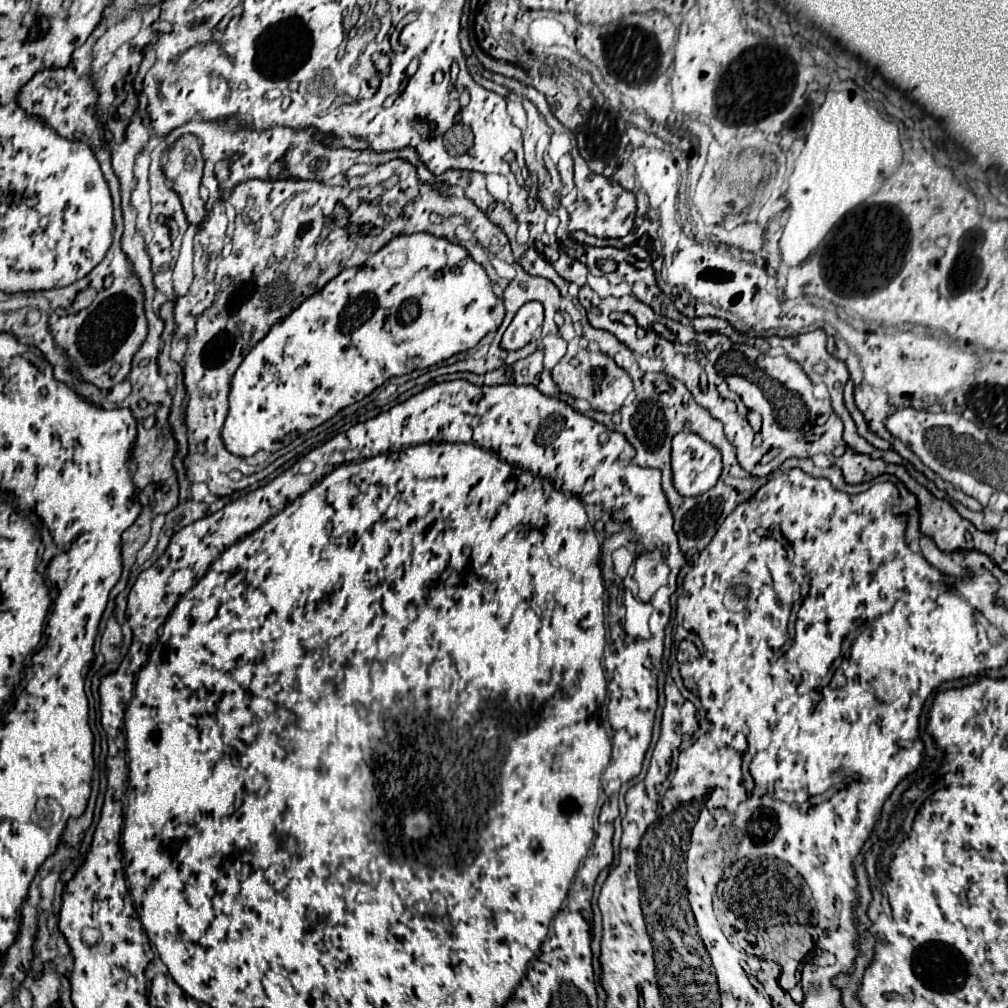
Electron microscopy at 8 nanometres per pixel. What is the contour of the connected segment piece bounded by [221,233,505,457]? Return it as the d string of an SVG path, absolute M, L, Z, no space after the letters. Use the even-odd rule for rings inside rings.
M427 233L401 235L399 239L393 239L387 247L383 247L379 253L371 255L361 267L353 267L353 269L341 271L335 279L331 279L331 283L327 283L327 287L323 287L323 291L319 291L319 295L313 295L299 309L295 309L291 317L287 317L283 323L271 327L267 337L263 341L259 341L251 349L251 353L239 365L239 371L235 373L235 379L231 383L229 415L227 415L223 431L221 431L225 447L233 455L239 455L239 457L253 457L257 451L267 451L267 453L279 451L282 447L290 444L296 437L315 429L315 427L319 427L323 421L335 417L343 407L353 405L355 401L361 401L363 397L371 395L387 379L411 373L415 369L427 369L427 367L431 367L435 363L441 363L441 361L461 353L461 351L467 351L467 349L475 347L481 341L481 337L485 337L489 331L497 331L499 329L503 317L505 317L503 299L493 293L491 281L487 277L487 271L479 263L475 263L471 259L471 255L461 245L457 245L453 241L447 241L447 239L435 239L435 235L427 235ZM393 253L403 253L405 255L405 263L401 267L397 267L397 269L391 269L385 263L385 255L393 255ZM447 263L455 263L455 267L451 267L451 271L447 271Z

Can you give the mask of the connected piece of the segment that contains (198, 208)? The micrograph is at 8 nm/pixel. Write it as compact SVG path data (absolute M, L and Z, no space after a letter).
M183 135L169 149L169 161L163 171L167 179L173 179L173 189L183 201L189 223L193 227L199 227L207 215L205 203L199 197L199 185L203 175L203 155L199 141L193 135Z

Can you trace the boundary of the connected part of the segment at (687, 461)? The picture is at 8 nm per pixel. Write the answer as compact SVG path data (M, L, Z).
M681 431L673 437L671 465L675 489L683 497L709 491L721 475L719 451L689 431Z

